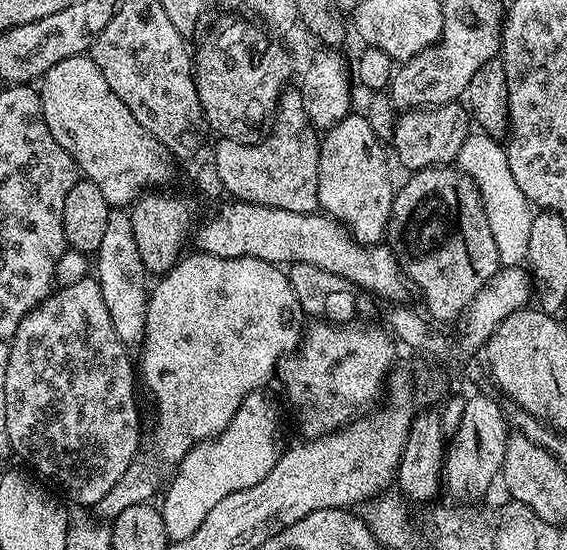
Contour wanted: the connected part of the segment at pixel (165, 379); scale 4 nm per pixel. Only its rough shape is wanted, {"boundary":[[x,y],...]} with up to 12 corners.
{"boundary":[[194,253],[154,284],[155,451],[220,435],[299,346],[282,266]]}

